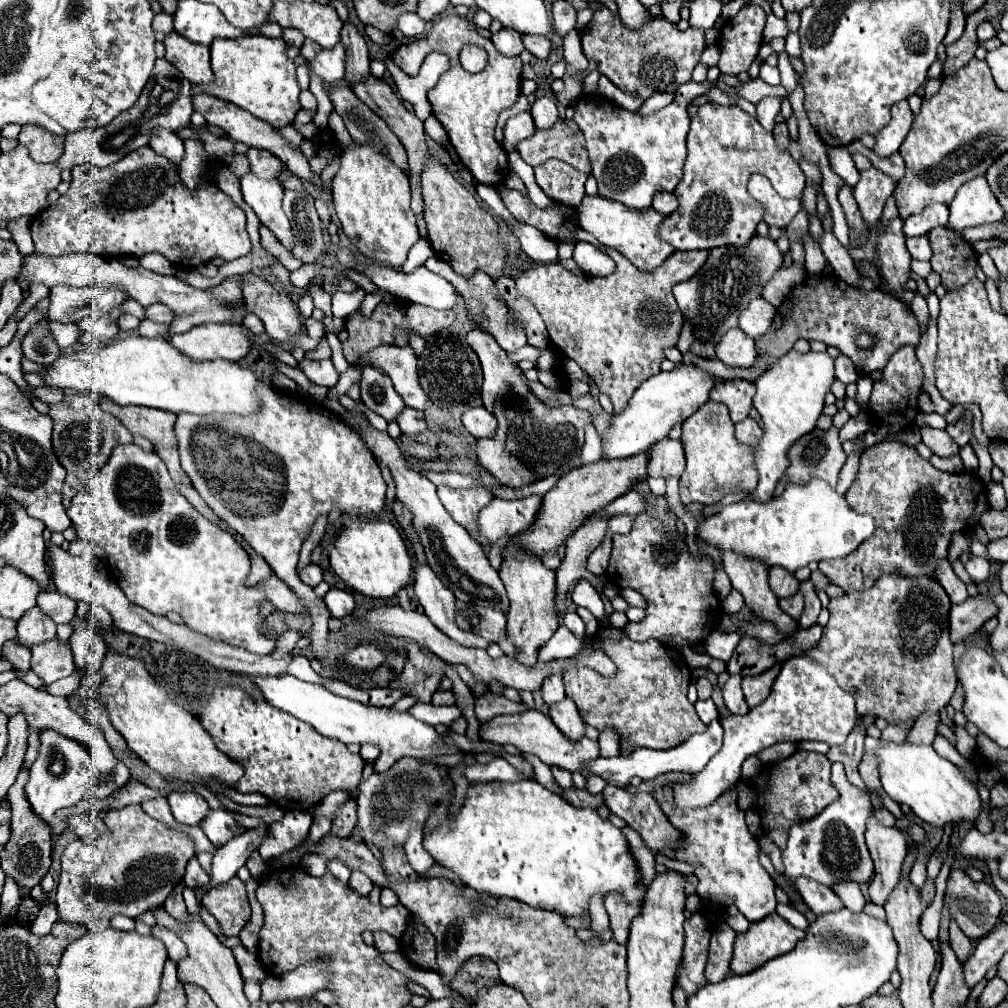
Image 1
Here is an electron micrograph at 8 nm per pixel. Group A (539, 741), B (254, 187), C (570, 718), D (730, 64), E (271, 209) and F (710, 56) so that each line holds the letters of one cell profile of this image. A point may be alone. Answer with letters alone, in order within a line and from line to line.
A
B E
C
D
F

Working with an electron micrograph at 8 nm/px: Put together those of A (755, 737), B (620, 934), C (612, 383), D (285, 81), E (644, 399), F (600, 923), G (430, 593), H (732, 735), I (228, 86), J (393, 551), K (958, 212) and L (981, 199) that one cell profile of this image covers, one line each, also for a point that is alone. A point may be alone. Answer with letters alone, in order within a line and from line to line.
A H
B
C
D I
E
F
G
J
K L

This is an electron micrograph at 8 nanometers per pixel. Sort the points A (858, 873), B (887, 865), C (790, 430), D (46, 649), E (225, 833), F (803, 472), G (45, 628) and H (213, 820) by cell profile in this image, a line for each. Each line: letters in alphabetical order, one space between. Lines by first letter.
A
B
C
D
E H
F
G

